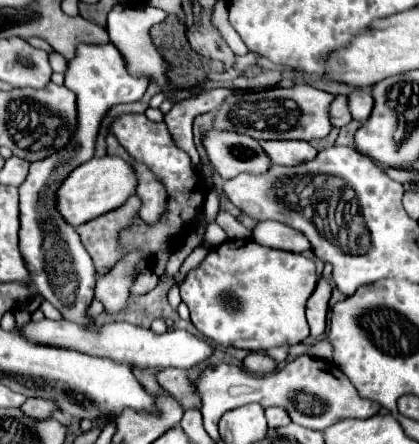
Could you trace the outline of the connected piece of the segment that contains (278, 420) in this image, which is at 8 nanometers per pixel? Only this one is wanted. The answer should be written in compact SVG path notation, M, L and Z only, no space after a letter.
M268 408L266 420L268 420L268 428L280 428L290 422L290 416L286 414L284 408Z

